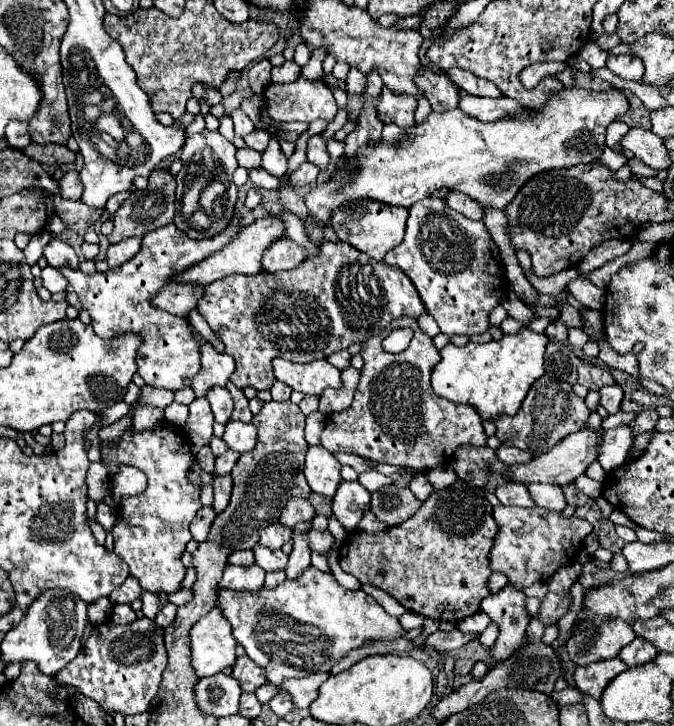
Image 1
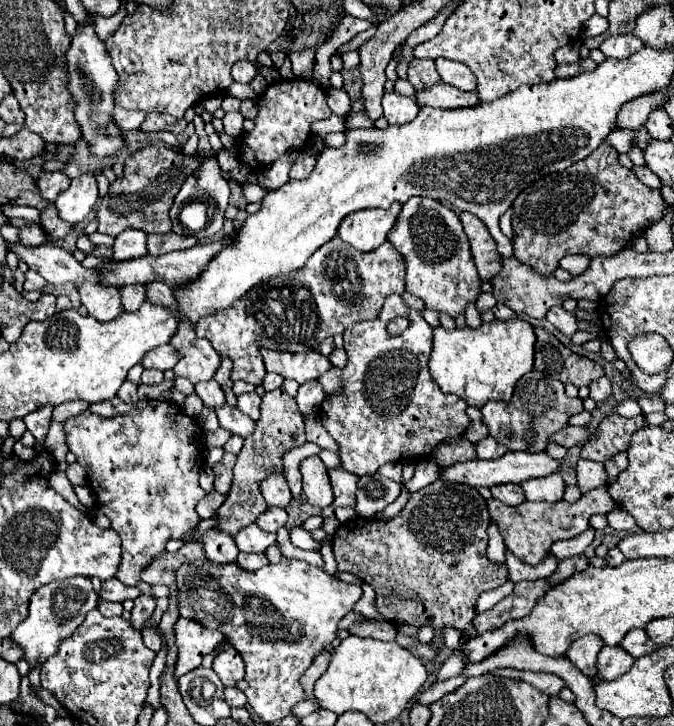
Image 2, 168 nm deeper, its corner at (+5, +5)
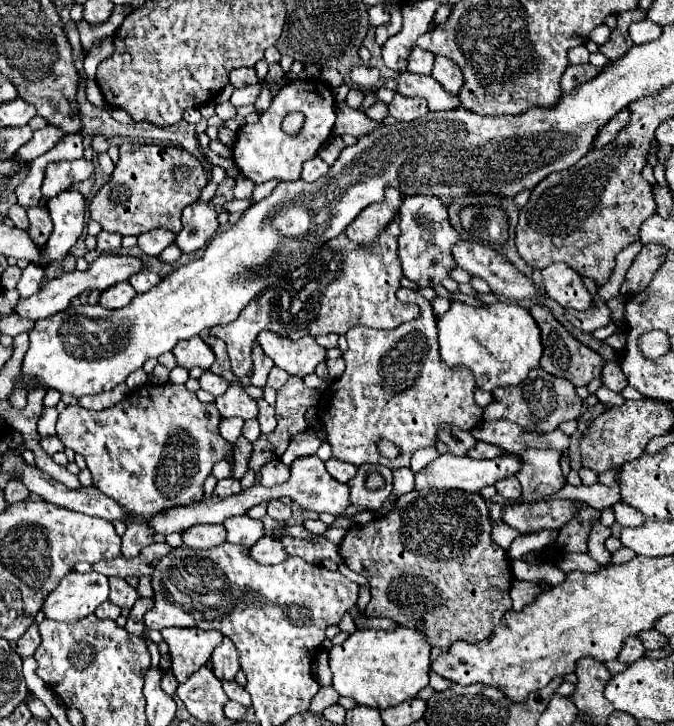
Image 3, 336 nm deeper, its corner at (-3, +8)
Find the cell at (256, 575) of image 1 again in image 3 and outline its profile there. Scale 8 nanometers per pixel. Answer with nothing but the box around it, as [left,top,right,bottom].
[250,535,288,565]

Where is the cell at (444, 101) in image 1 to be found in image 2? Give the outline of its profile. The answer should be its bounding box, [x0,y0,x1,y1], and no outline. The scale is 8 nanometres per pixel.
[408,58,442,92]

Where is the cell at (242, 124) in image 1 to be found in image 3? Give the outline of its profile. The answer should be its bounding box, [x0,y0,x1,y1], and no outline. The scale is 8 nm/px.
[230,83,262,107]

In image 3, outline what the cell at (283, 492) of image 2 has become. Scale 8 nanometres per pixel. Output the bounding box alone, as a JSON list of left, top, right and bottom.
[260,459,288,485]

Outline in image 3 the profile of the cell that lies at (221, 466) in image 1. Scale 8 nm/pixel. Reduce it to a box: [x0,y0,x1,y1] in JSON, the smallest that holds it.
[242,419,260,443]

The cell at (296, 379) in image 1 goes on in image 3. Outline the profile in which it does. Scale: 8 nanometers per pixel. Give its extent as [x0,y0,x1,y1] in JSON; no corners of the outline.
[258,331,326,375]

